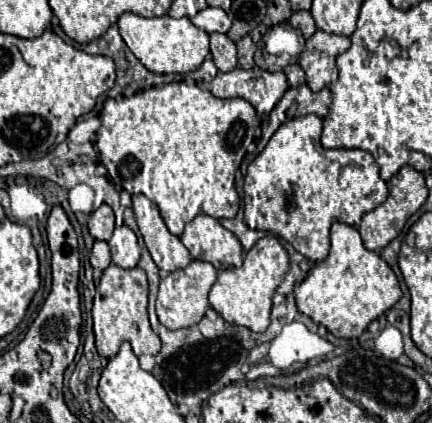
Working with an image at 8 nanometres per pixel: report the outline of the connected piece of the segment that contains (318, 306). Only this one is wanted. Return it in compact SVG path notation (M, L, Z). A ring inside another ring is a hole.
M335 222L331 226L329 256L315 264L307 278L295 286L297 310L313 322L325 326L337 338L359 338L371 320L377 320L401 298L401 288L395 272L387 262L367 250L361 242L357 228Z

